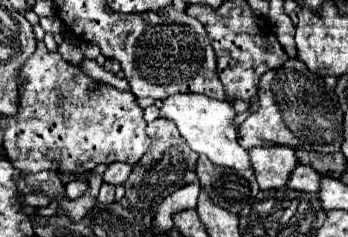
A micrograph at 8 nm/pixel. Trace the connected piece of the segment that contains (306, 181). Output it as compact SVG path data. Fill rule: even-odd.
M300 165L296 167L296 171L292 173L292 179L290 179L290 187L296 189L296 191L306 191L306 193L318 193L320 191L320 179L322 175L308 167L308 165Z

